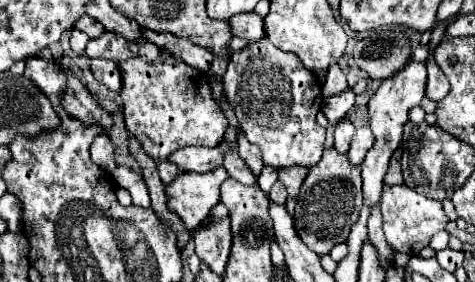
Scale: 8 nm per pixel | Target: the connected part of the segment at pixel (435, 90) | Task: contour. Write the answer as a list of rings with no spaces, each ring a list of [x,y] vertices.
[[[428,55],[426,59],[426,69],[428,69],[428,87],[426,87],[426,97],[430,97],[432,101],[440,101],[448,95],[450,91],[450,83],[446,79],[446,75],[440,71],[440,67],[436,67],[436,61],[432,55]]]

